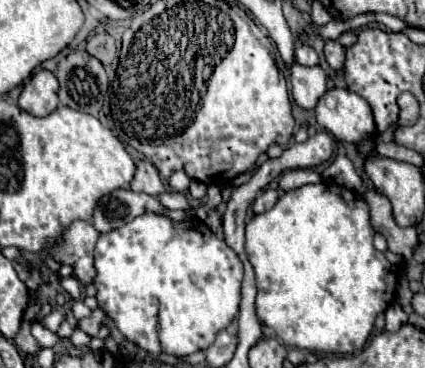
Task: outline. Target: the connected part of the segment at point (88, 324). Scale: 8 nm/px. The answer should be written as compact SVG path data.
M95 309L89 319L81 319L79 321L79 329L85 331L89 337L95 337L99 333L99 323L103 321L103 317L105 317L103 311L101 309Z

